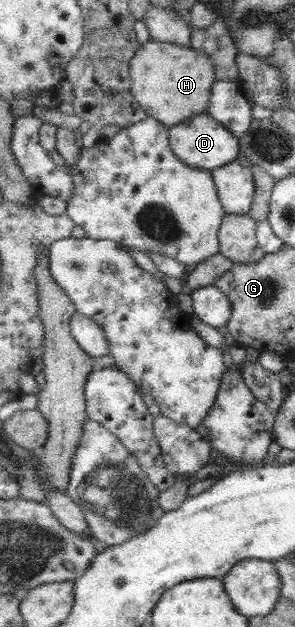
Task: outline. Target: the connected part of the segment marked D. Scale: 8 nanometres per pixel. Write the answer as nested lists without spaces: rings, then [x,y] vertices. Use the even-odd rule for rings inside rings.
[[[207,113],[184,120],[181,124],[170,128],[169,133],[174,154],[190,166],[211,171],[240,160],[241,140]]]

